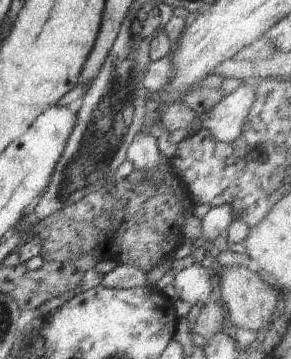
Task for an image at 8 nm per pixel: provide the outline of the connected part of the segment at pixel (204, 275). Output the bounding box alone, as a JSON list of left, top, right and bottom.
[175,264,212,305]

